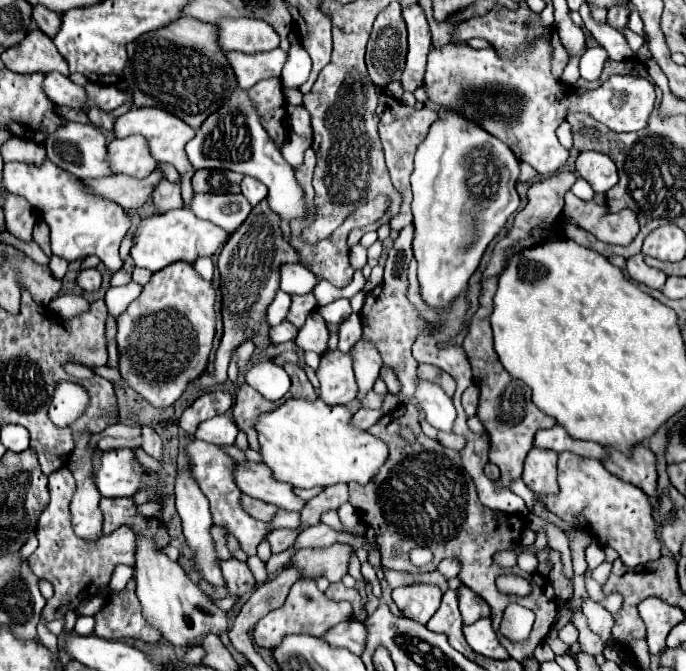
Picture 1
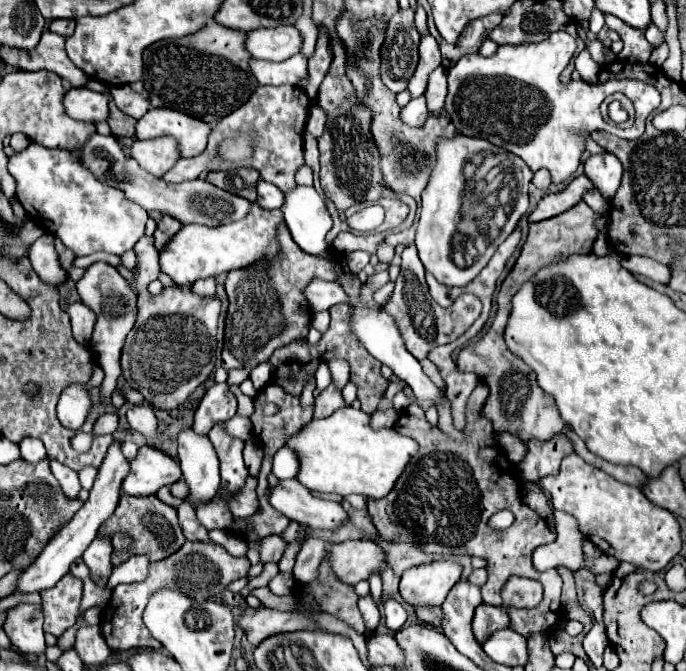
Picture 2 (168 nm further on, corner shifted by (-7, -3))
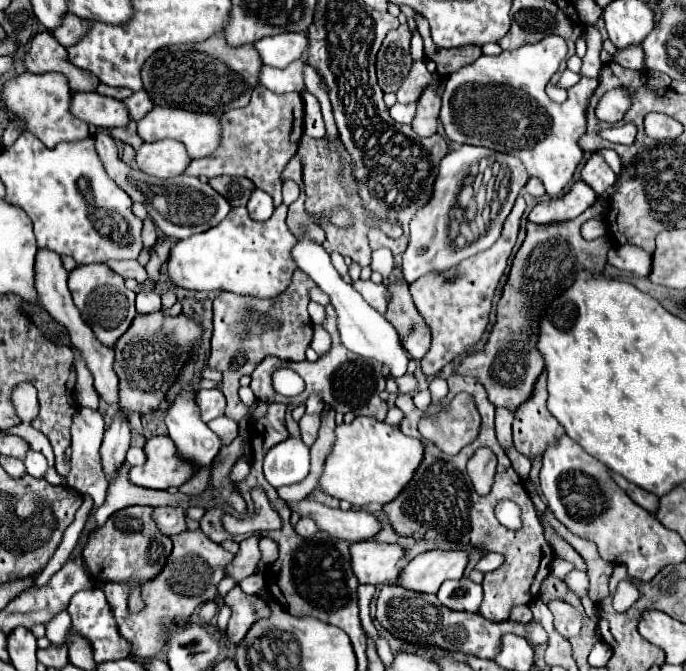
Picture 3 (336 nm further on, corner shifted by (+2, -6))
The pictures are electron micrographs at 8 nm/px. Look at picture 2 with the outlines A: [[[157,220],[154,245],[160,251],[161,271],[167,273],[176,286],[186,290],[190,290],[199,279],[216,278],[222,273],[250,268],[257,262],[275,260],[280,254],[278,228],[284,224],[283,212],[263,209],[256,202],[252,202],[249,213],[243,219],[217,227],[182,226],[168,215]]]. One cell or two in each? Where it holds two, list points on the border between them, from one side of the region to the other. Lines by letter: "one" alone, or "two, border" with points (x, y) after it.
A: two, border (181, 225), (170, 239), (160, 252)

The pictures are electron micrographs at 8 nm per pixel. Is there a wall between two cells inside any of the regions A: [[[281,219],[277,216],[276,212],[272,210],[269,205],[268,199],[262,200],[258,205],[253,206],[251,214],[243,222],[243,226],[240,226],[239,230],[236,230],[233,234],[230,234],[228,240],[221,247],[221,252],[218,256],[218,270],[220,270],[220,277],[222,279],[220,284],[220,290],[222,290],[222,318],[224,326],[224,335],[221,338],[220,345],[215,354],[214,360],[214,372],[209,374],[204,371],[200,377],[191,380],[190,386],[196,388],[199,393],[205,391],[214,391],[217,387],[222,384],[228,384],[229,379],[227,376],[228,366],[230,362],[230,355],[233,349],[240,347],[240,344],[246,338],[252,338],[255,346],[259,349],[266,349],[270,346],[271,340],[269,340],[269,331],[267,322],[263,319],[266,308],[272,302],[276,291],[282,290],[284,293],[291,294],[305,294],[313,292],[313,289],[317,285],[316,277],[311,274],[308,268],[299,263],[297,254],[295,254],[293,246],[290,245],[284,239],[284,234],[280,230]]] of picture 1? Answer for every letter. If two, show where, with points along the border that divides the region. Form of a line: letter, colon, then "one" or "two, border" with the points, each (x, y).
A: two, border (298, 263), (287, 262), (279, 268), (279, 288)

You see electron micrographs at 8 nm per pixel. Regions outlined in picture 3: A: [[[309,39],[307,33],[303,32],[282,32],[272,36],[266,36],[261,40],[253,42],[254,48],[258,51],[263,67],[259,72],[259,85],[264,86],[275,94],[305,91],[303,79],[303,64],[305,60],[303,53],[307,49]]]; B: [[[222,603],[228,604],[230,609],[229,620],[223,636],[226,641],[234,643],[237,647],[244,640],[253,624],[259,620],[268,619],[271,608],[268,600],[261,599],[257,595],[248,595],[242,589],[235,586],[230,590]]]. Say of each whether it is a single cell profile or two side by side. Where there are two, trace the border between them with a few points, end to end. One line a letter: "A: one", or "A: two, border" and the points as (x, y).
A: two, border (303, 59), (296, 59), (280, 68), (263, 65)
B: one

